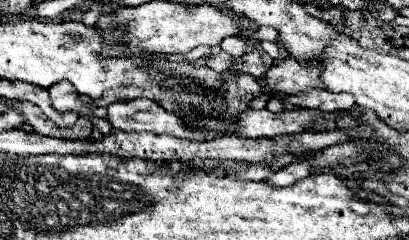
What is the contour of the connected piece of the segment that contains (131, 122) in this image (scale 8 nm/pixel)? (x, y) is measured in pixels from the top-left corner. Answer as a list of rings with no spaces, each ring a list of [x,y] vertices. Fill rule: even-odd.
[[[149,98],[129,100],[127,104],[123,102],[109,104],[107,120],[113,124],[113,128],[123,132],[153,132],[153,134],[171,134],[189,140],[205,140],[203,134],[189,130],[183,124],[183,120],[163,110],[157,102]]]

